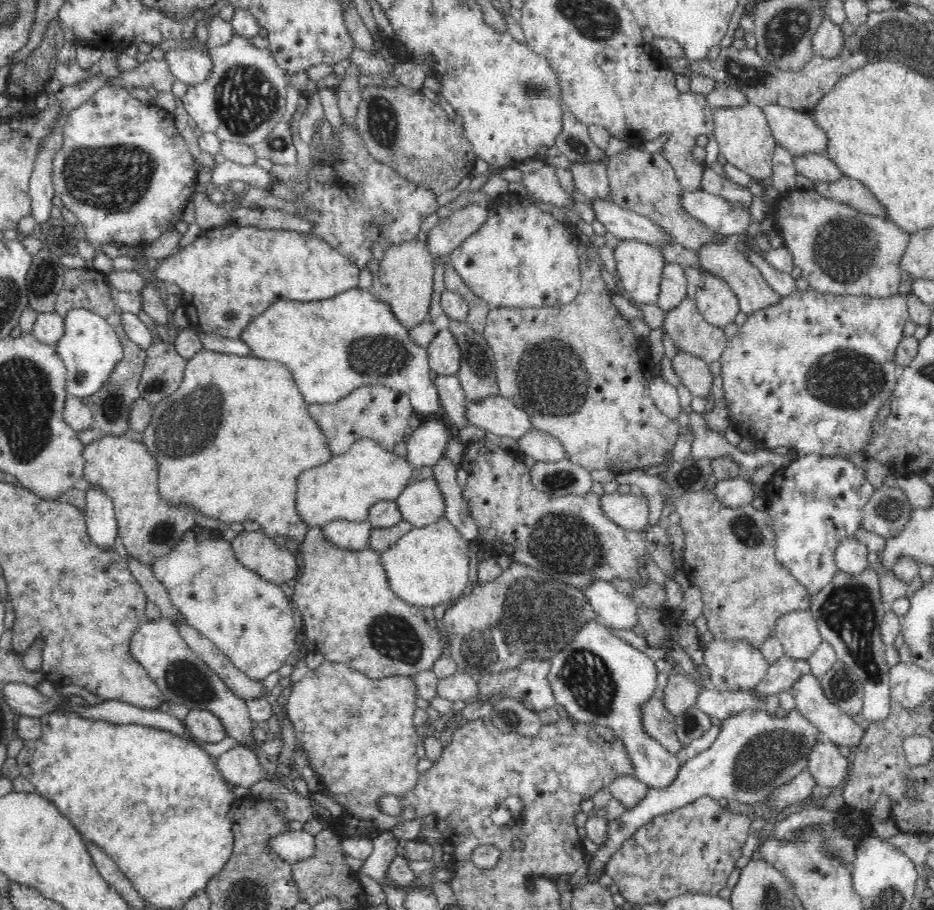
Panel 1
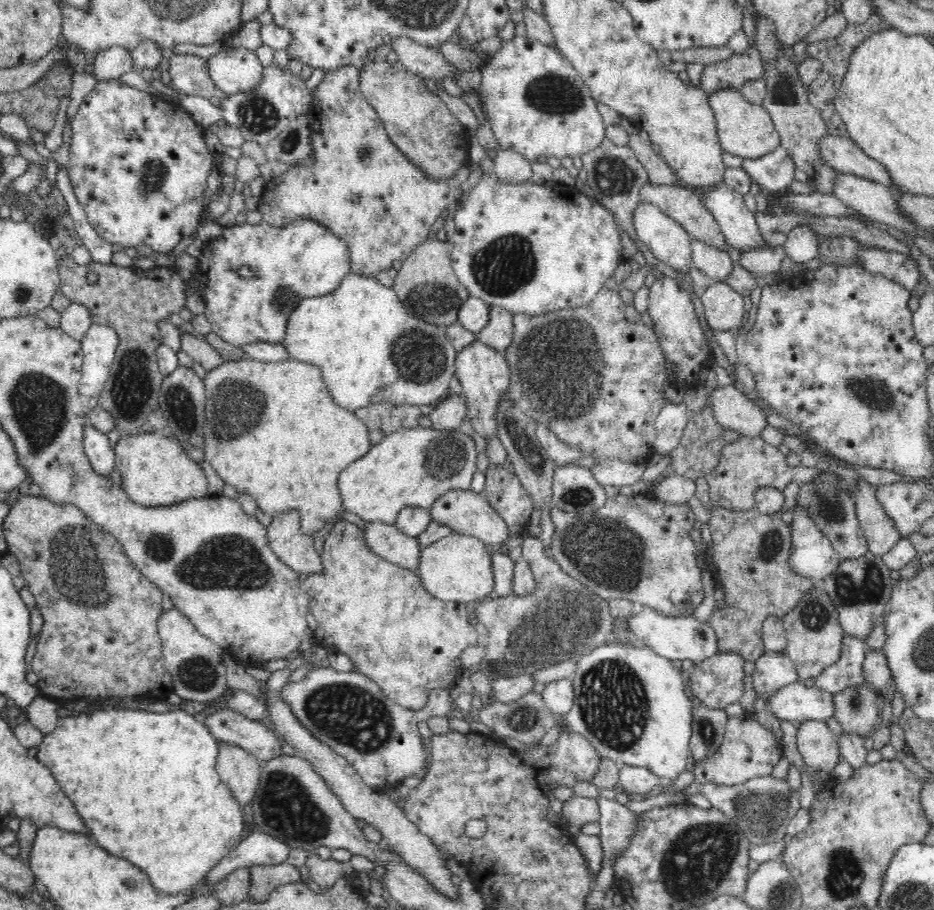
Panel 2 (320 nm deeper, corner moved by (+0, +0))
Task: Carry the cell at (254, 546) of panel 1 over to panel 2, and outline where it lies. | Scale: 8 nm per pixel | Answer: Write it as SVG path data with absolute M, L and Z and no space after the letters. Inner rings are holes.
M284 511L274 515L266 528L266 542L271 552L290 570L308 575L321 572L321 554L314 548L314 536L299 530L297 512Z

